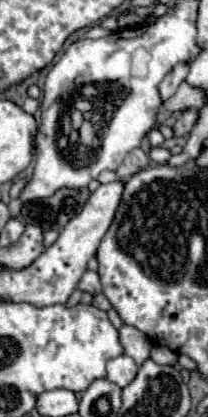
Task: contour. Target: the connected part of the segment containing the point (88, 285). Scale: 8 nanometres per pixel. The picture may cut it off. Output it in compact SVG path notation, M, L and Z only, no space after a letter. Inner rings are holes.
M86 271L78 283L78 289L84 291L84 293L90 293L90 295L98 295L102 291L102 285L100 285L100 277L96 271Z

